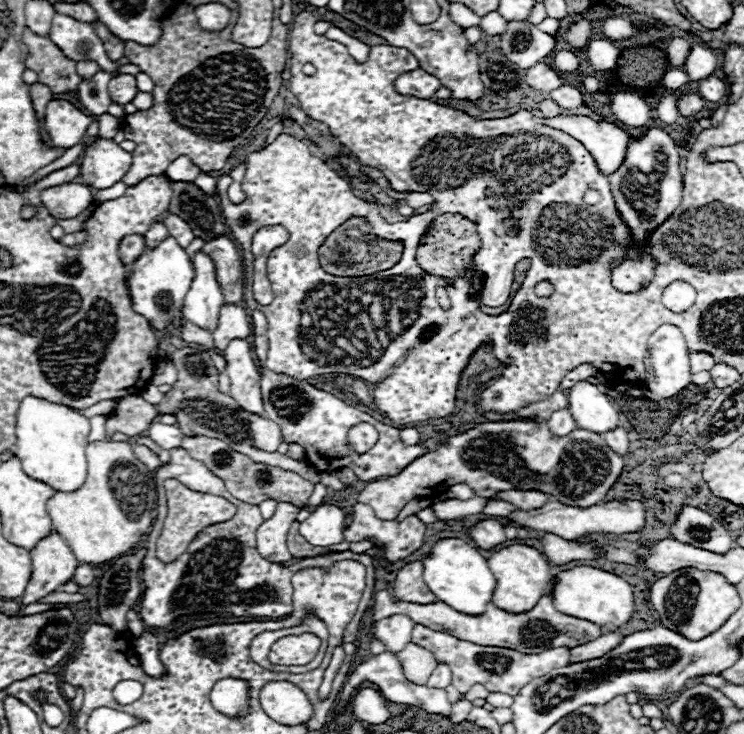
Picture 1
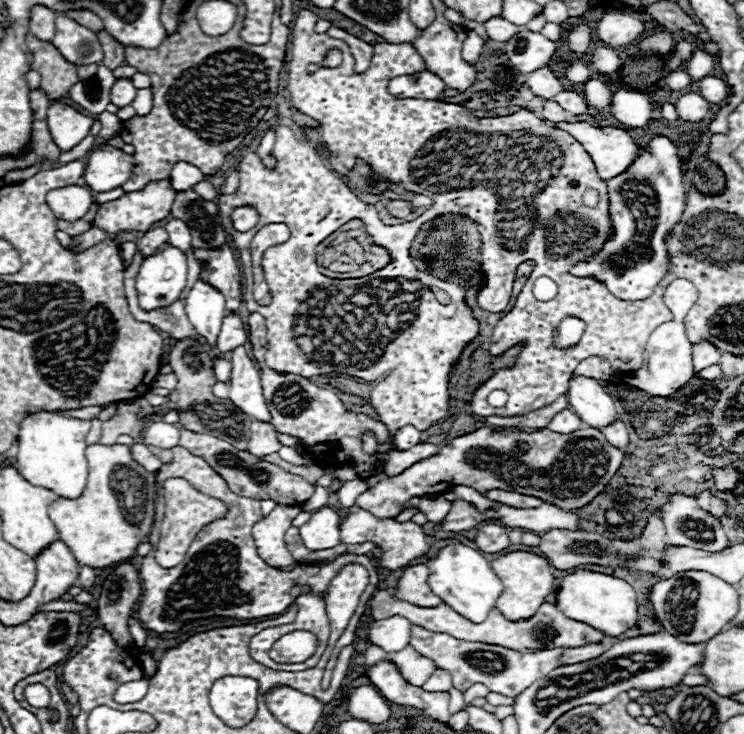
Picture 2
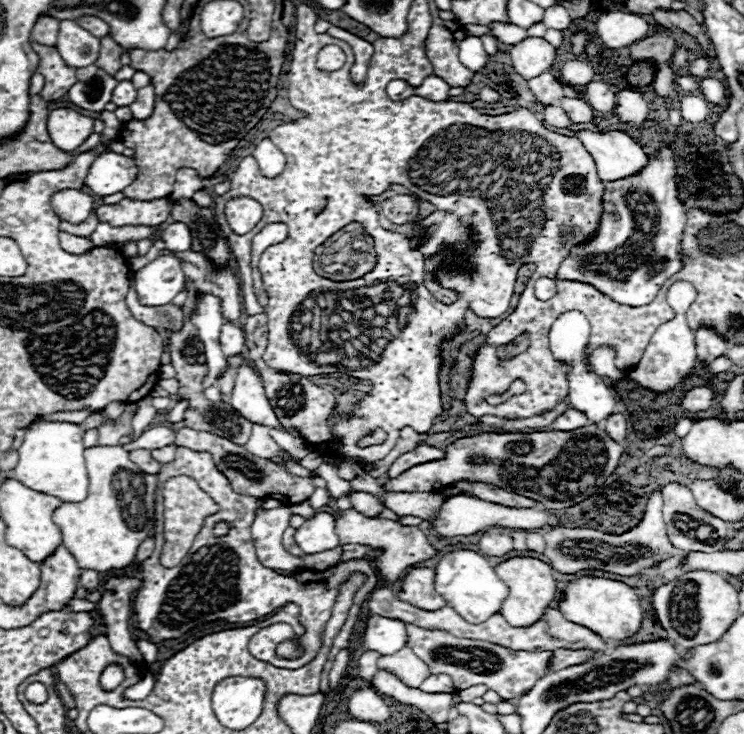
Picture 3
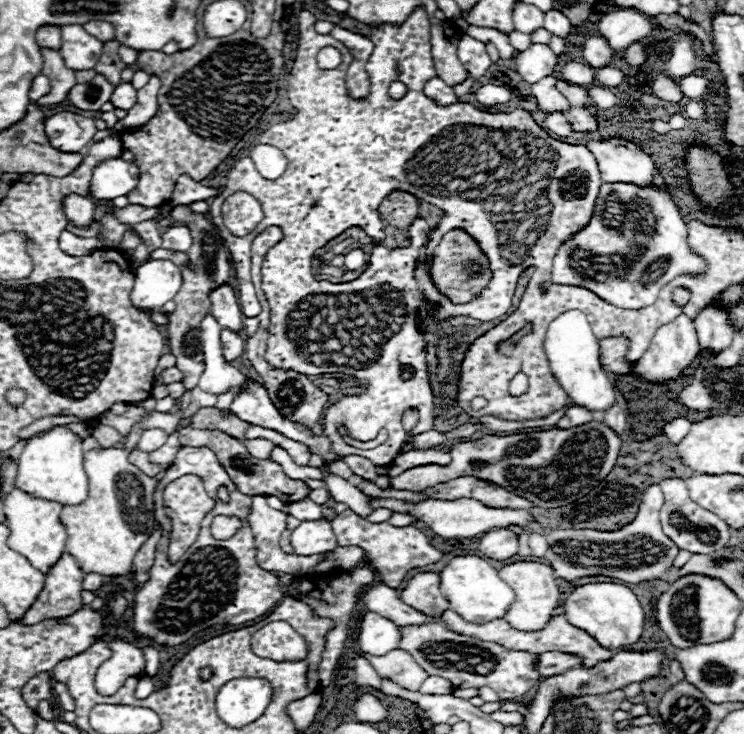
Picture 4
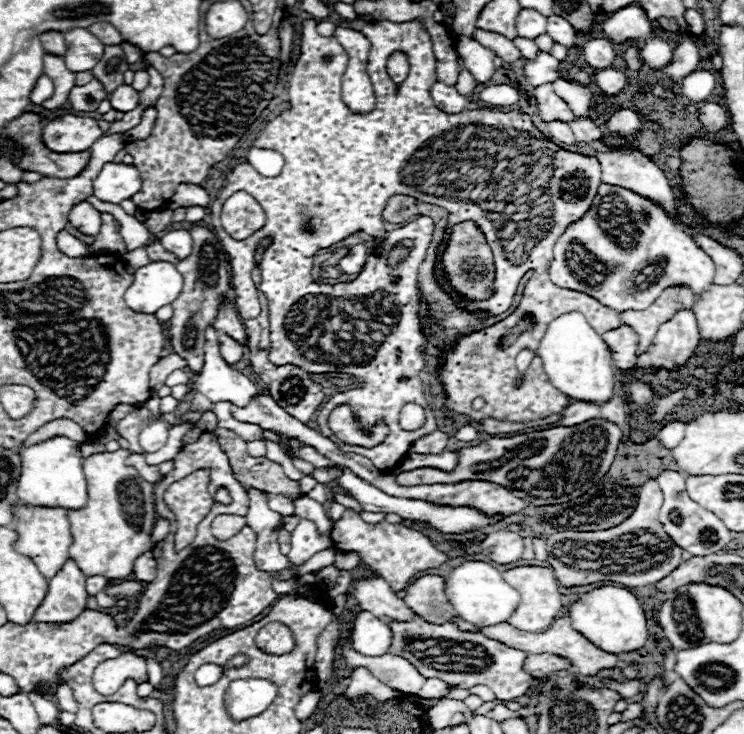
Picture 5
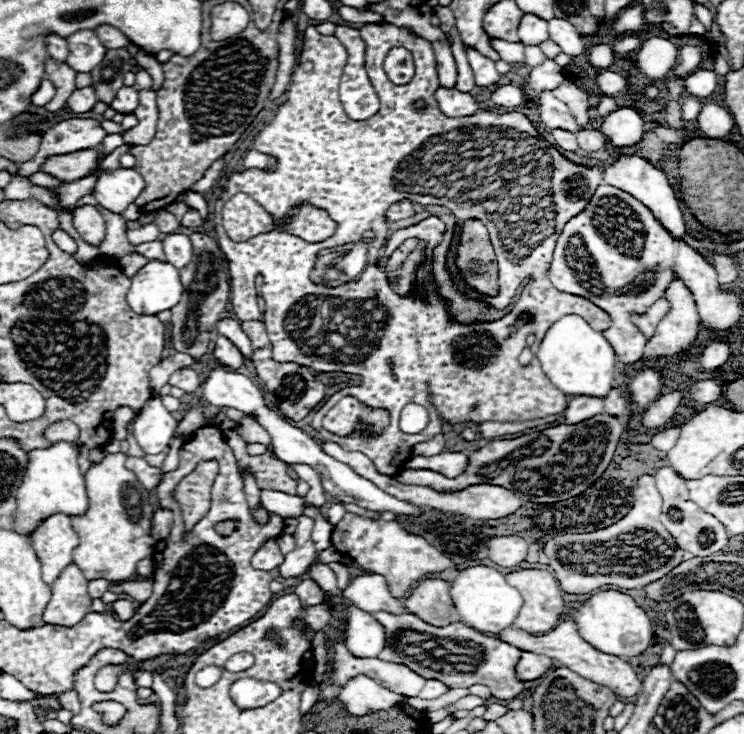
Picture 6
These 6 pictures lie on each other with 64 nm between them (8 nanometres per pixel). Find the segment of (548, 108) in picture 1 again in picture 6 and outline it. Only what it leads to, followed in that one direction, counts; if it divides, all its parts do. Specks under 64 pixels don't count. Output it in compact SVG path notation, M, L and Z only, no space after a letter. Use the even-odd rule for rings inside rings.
M552 130L552 136L554 136L554 144L560 150L566 150L566 152L576 152L578 150L578 140L576 140L574 134L564 132L564 130Z

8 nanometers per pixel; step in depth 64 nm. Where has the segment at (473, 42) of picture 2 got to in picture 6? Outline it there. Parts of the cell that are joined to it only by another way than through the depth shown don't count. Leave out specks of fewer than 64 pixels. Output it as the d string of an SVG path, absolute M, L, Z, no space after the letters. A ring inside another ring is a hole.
M466 50L470 68L474 70L476 76L476 86L480 88L488 88L492 84L496 84L500 80L500 74L494 68L494 62L490 62L488 58L482 58L480 54L476 54L476 50Z

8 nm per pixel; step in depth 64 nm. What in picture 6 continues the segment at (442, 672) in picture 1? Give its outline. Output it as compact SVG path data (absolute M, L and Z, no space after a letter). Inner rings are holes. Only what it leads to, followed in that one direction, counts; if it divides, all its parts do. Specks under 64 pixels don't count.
M426 680L424 688L420 690L420 698L432 700L432 698L438 698L438 696L442 696L446 690L448 690L448 688L446 688L442 682L438 682L438 680Z

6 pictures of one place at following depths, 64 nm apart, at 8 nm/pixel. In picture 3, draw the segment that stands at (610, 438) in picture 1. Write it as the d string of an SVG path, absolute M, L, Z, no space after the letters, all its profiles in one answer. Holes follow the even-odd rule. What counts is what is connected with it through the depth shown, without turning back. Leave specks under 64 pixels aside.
M614 412L610 414L606 420L604 420L604 430L616 440L616 442L622 442L626 438L626 420L620 412Z

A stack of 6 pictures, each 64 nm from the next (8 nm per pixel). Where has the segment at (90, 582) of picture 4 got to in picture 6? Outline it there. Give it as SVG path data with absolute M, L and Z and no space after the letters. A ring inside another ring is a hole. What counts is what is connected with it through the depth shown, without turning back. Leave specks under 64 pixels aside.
M98 578L98 580L88 582L88 592L90 592L92 598L102 598L104 592L108 592L108 590L110 590L110 582L108 582L108 580Z

